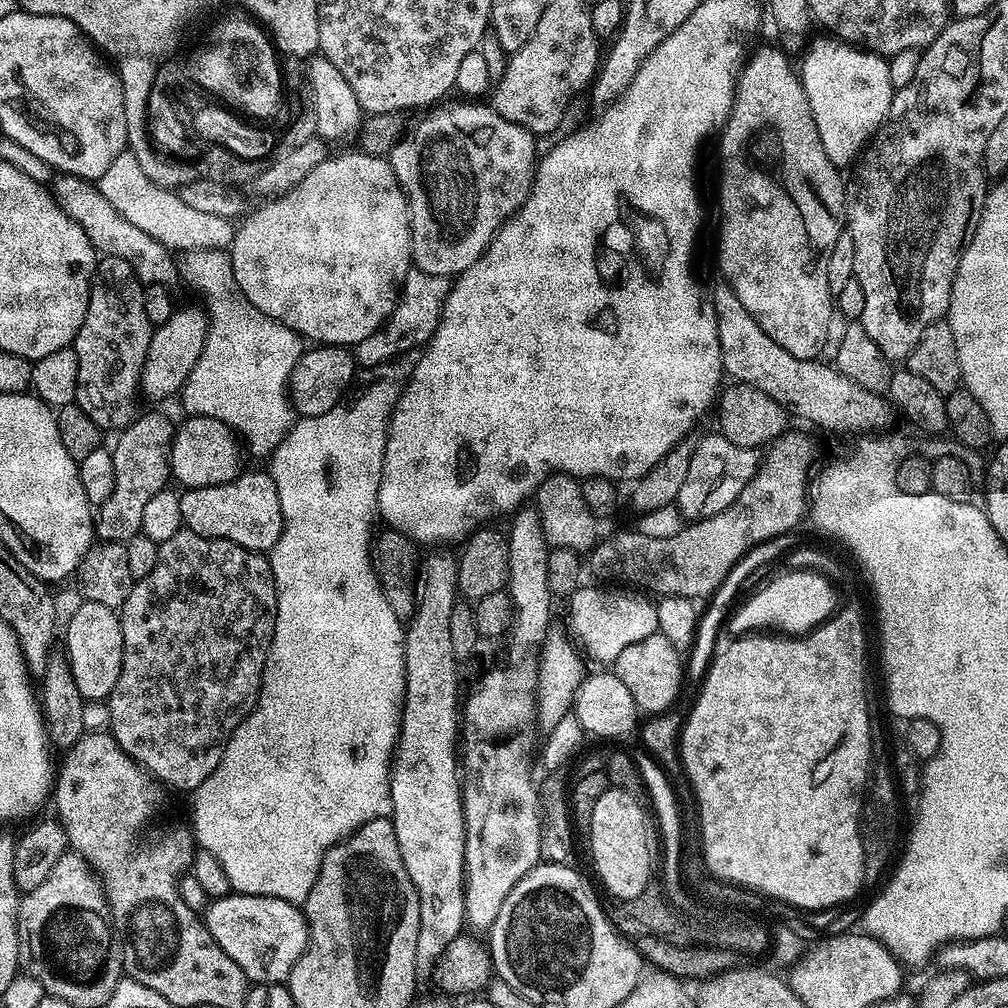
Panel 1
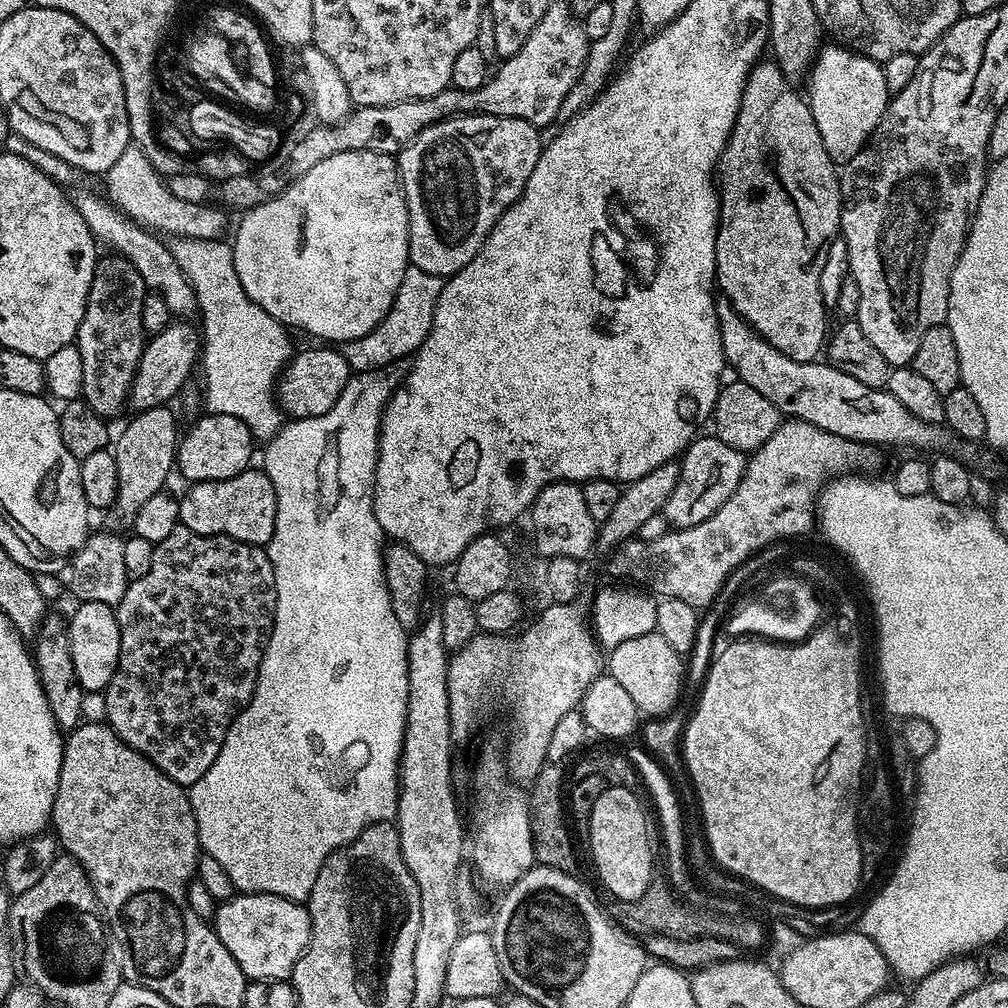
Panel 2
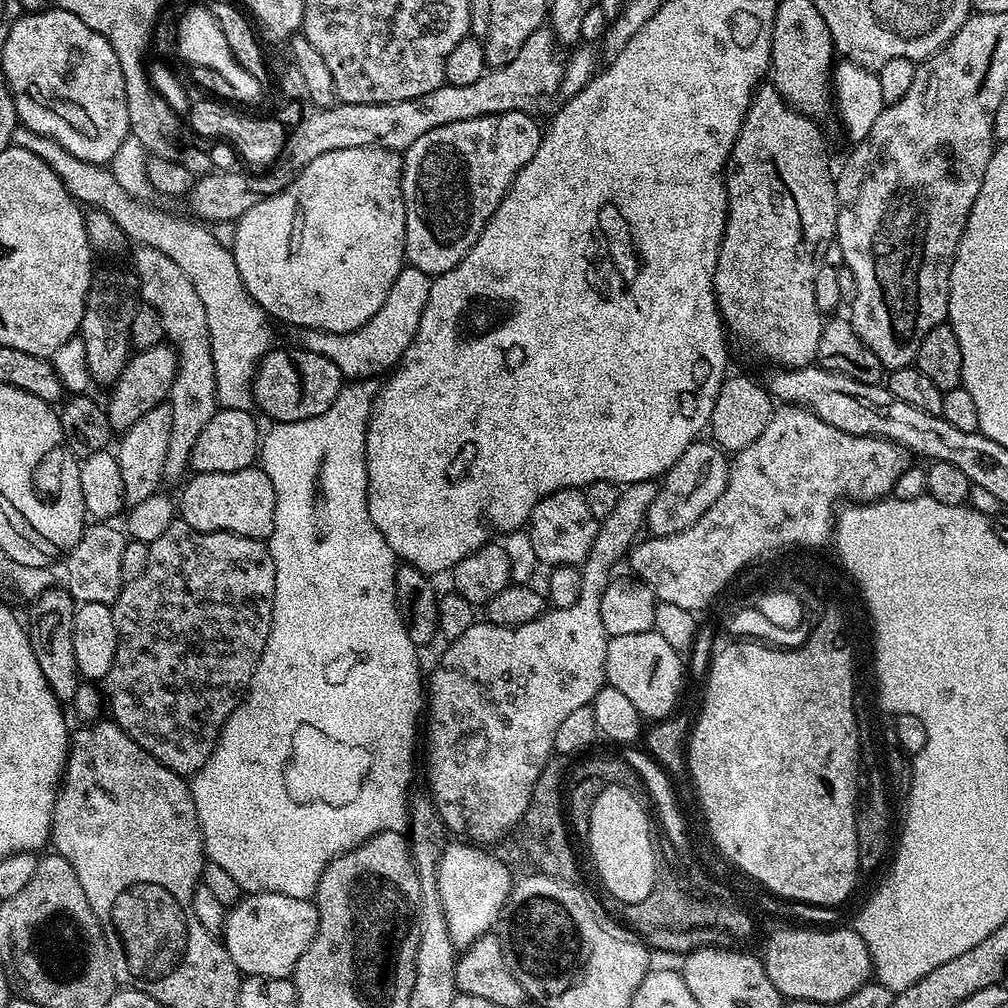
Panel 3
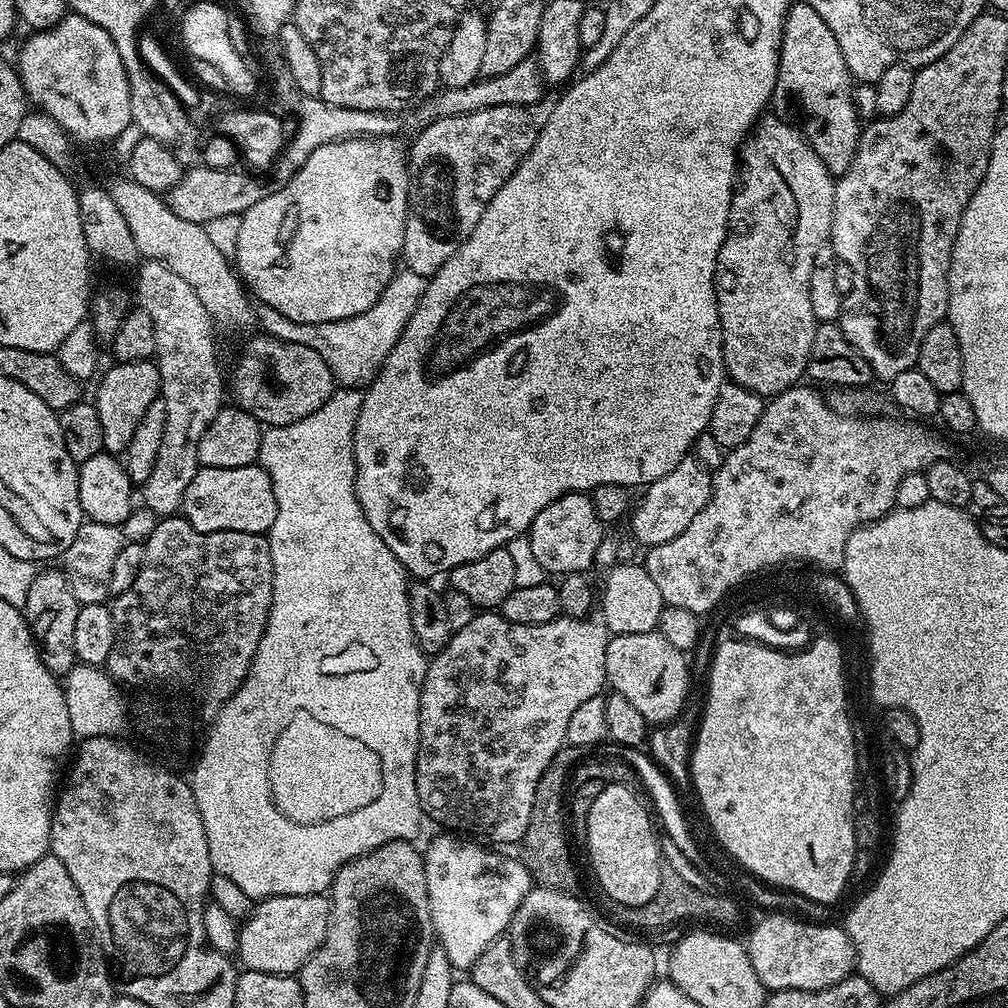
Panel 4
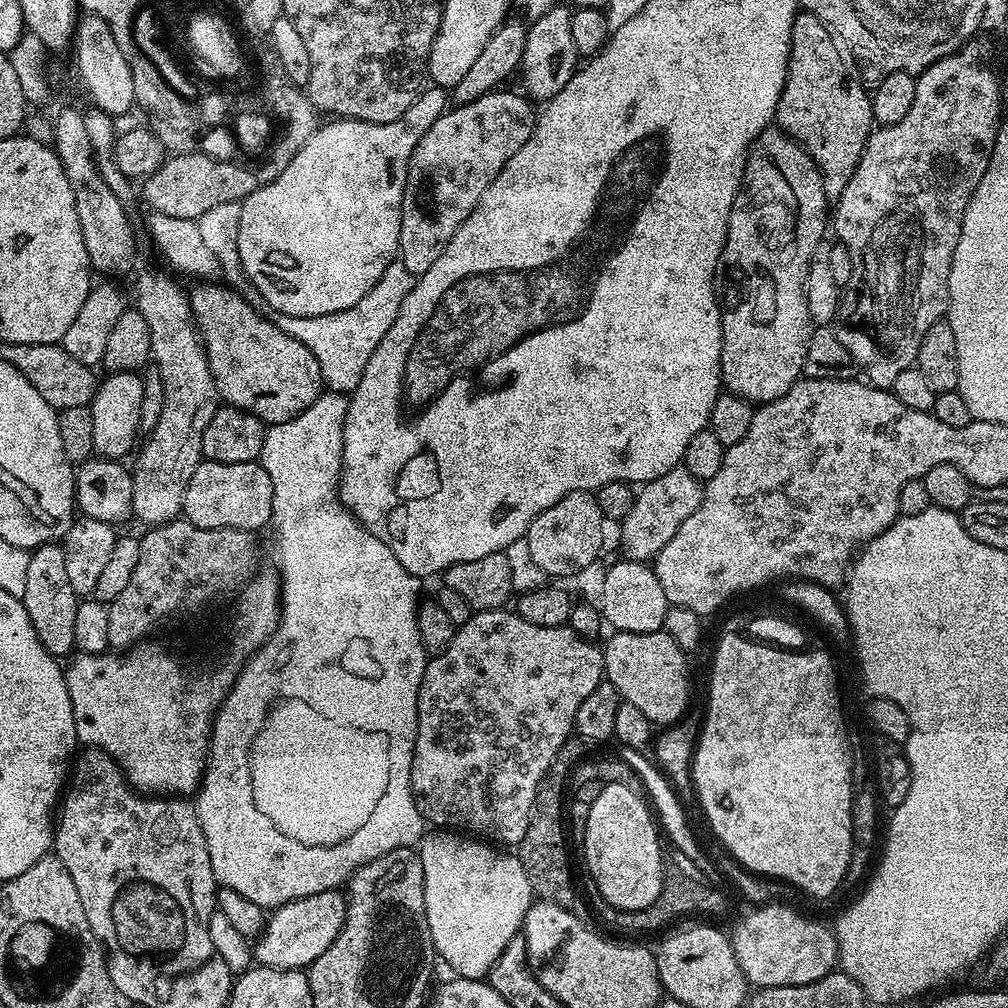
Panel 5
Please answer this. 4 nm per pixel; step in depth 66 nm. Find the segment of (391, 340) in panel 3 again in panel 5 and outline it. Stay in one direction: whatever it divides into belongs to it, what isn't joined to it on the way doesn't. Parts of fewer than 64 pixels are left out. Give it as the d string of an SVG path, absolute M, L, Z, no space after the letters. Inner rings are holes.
M394 259L390 266L378 278L378 282L350 310L338 310L338 314L322 314L314 318L298 318L284 320L284 332L290 338L298 338L314 358L318 358L318 370L322 370L325 389L329 392L350 394L362 382L362 374L366 374L366 364L370 356L378 350L378 344L386 338L386 332L394 326L398 312L402 310L404 299L416 284L417 277L406 270L401 260Z

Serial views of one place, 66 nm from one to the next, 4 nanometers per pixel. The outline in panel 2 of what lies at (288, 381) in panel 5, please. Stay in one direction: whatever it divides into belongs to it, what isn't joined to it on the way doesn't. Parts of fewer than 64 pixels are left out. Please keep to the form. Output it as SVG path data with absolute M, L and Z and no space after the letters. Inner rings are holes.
M316 346L320 348L308 348L305 352L297 351L292 359L284 366L282 379L277 383L274 393L281 409L289 417L301 420L302 418L314 418L318 414L326 414L334 402L342 394L350 375L350 369L343 351L332 346Z

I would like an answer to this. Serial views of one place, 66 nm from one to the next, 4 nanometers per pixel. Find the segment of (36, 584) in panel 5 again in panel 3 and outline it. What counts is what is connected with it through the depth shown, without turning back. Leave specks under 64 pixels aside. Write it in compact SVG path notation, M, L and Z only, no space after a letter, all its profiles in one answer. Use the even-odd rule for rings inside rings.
M55 586L46 589L42 595L33 599L27 606L29 606L27 623L30 625L32 649L34 658L38 658L38 667L42 670L42 678L46 678L46 682L57 700L71 702L82 683L82 677L76 671L74 642L72 641L74 614L78 605L67 590Z

